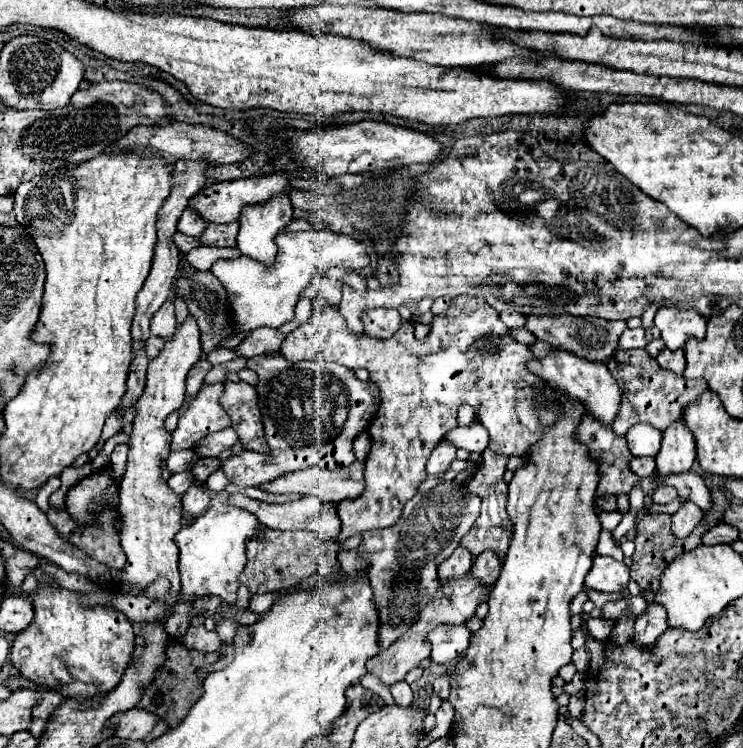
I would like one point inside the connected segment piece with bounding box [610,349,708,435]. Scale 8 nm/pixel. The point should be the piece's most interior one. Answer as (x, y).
(650, 394)

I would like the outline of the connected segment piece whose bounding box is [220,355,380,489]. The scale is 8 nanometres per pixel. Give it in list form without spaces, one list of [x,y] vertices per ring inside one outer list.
[[[258,355],[248,361],[260,377],[256,389],[260,411],[264,415],[266,441],[270,455],[238,453],[222,461],[222,471],[230,483],[246,489],[258,487],[290,471],[322,465],[328,469],[348,467],[356,457],[352,453],[354,437],[364,431],[380,405],[374,383],[362,383],[352,369],[326,361],[292,363],[280,355]]]

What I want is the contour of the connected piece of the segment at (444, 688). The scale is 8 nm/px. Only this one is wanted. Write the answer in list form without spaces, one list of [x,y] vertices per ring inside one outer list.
[[[450,673],[440,675],[440,677],[434,681],[432,689],[434,689],[434,693],[436,693],[442,701],[446,701],[446,699],[448,699],[448,693],[450,693]]]

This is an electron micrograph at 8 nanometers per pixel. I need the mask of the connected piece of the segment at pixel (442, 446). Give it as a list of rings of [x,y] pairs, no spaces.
[[[442,439],[428,459],[428,467],[426,467],[428,475],[438,475],[438,477],[444,475],[446,469],[450,467],[450,463],[456,459],[456,451],[458,451],[458,447],[452,441]]]

